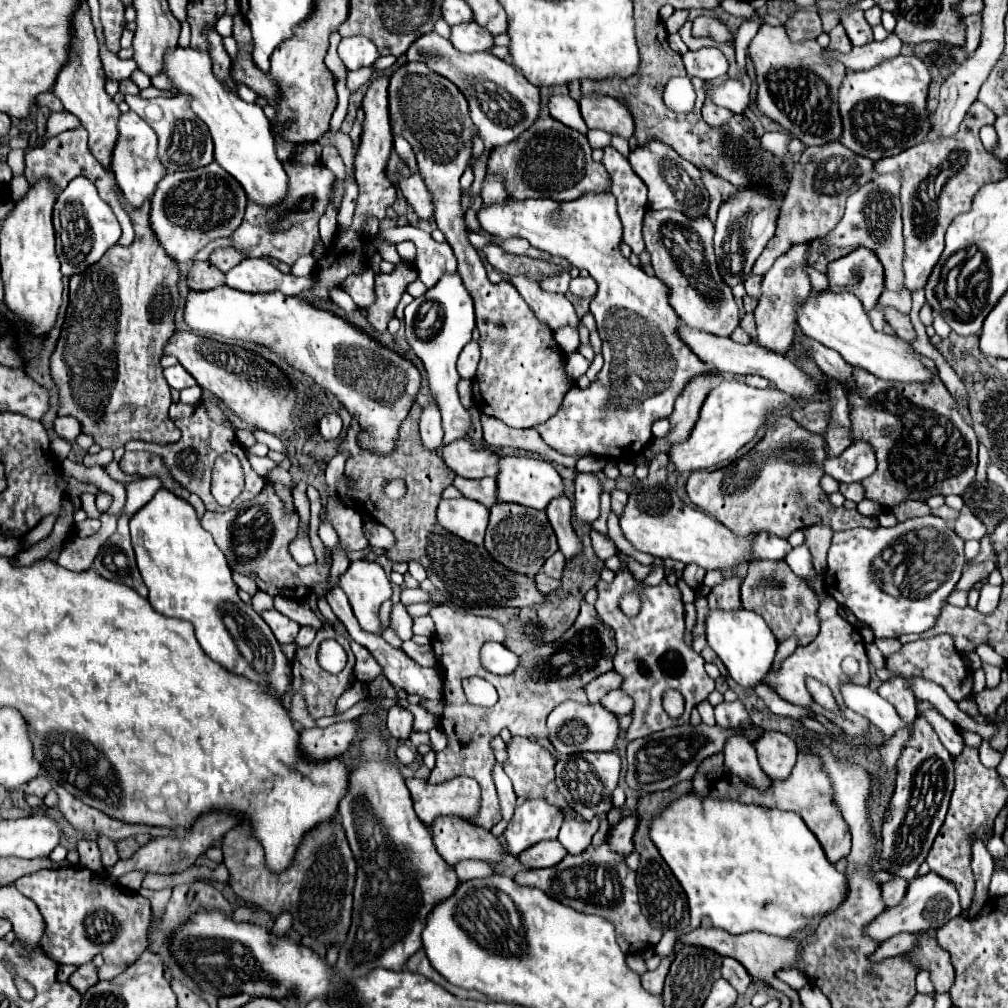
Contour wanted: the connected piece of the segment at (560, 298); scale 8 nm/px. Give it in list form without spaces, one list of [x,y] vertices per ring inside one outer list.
[[[508,275],[508,281],[518,289],[518,293],[524,297],[524,301],[530,305],[530,309],[550,325],[550,329],[558,329],[562,325],[578,327],[578,317],[572,307],[572,303],[562,293],[550,293],[544,291],[538,281],[526,277],[526,275]]]

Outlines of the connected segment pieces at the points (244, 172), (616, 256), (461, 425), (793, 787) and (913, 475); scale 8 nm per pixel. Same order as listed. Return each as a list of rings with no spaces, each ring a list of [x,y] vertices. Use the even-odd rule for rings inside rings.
[[[176,47],[166,51],[164,73],[178,93],[186,93],[190,97],[190,109],[208,125],[218,165],[244,187],[248,199],[260,205],[278,203],[288,191],[288,177],[284,165],[276,157],[274,135],[270,133],[268,117],[262,107],[242,101],[234,89],[226,87],[226,83],[214,75],[208,53],[192,47]]]
[[[586,193],[586,197],[568,203],[556,203],[550,199],[506,199],[478,209],[478,221],[484,231],[498,237],[524,237],[536,249],[548,251],[550,255],[566,257],[578,269],[586,269],[598,283],[598,293],[590,301],[590,313],[598,323],[598,333],[602,337],[604,367],[596,375],[596,381],[586,389],[572,389],[566,393],[562,407],[546,423],[536,425],[540,437],[562,455],[594,455],[614,459],[616,449],[628,449],[632,455],[644,451],[646,443],[652,439],[652,423],[656,419],[668,417],[672,413],[672,401],[682,393],[684,385],[698,373],[712,371],[704,365],[678,337],[674,337],[674,325],[678,325],[678,315],[666,301],[666,285],[656,277],[646,275],[640,267],[628,263],[622,257],[618,245],[622,241],[622,223],[616,213],[616,201],[612,193],[596,195]]]
[[[458,273],[444,275],[442,281],[434,285],[434,289],[428,289],[422,297],[414,299],[406,307],[406,341],[410,349],[420,357],[426,369],[428,391],[442,413],[444,443],[450,443],[454,439],[464,439],[472,427],[472,413],[460,403],[460,395],[456,389],[462,379],[456,371],[456,361],[464,345],[472,339],[474,327],[476,321],[474,321],[472,297],[462,285]]]
[[[802,749],[798,751],[798,761],[790,773],[788,779],[784,781],[772,781],[770,789],[756,789],[746,785],[740,777],[736,775],[726,775],[720,781],[716,781],[714,791],[710,791],[712,797],[732,797],[738,799],[742,803],[754,803],[754,805],[762,805],[762,807],[774,807],[774,809],[788,809],[788,811],[796,811],[804,823],[808,825],[808,829],[816,835],[816,839],[820,841],[826,859],[830,863],[836,863],[838,859],[846,857],[850,853],[852,847],[852,835],[848,829],[848,823],[842,817],[842,811],[838,809],[838,805],[834,803],[834,789],[832,789],[832,781],[828,777],[828,773],[822,769],[822,763],[818,761],[818,757],[804,753]]]
[[[920,355],[920,363],[926,365],[926,369],[932,371],[930,381],[922,383],[900,383],[900,381],[884,381],[868,373],[866,369],[854,367],[852,379],[854,387],[848,389],[848,405],[850,405],[850,439],[852,443],[856,441],[866,441],[872,445],[876,459],[878,459],[878,469],[862,479],[864,495],[866,499],[878,503],[884,507],[884,511],[892,511],[896,505],[908,499],[918,499],[926,501],[932,495],[962,495],[966,491],[966,485],[974,481],[976,473],[976,463],[978,463],[978,443],[974,429],[968,427],[952,401],[952,395],[948,393],[946,385],[938,377],[936,363],[924,355]]]

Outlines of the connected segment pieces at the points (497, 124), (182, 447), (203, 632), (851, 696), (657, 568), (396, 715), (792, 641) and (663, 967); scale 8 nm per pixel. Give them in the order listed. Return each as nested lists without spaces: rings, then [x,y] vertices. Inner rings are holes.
[[[430,31],[418,37],[410,49],[406,51],[408,61],[424,61],[430,69],[436,69],[442,77],[454,81],[458,89],[464,93],[470,105],[470,115],[474,125],[478,127],[478,135],[484,139],[486,149],[494,149],[498,145],[506,145],[514,141],[522,131],[526,131],[538,117],[540,95],[538,87],[530,85],[522,73],[518,73],[510,63],[490,55],[490,53],[458,53],[454,45],[440,37],[436,31]]]
[[[182,401],[176,403],[176,405],[172,403],[172,407],[170,407],[170,419],[172,419],[172,421],[176,423],[176,427],[182,431],[182,437],[180,437],[176,443],[170,443],[170,445],[166,445],[166,447],[160,447],[160,445],[150,445],[150,443],[142,443],[142,441],[130,441],[130,443],[126,445],[126,449],[128,449],[128,451],[148,451],[148,453],[154,453],[154,455],[162,457],[162,461],[164,461],[164,465],[168,467],[170,475],[172,475],[184,489],[188,489],[190,493],[196,493],[196,495],[204,501],[206,511],[226,511],[226,507],[220,507],[220,505],[214,501],[212,493],[210,493],[212,469],[214,469],[214,461],[216,461],[216,457],[218,457],[220,453],[230,451],[230,453],[238,455],[238,457],[240,457],[240,463],[242,463],[242,467],[244,467],[244,475],[246,475],[246,487],[244,487],[244,491],[238,495],[238,499],[236,499],[228,509],[236,509],[240,503],[244,503],[244,501],[248,501],[248,499],[254,499],[254,497],[262,491],[264,479],[258,477],[258,475],[254,473],[254,469],[250,467],[250,463],[248,463],[246,455],[244,455],[244,449],[238,445],[238,441],[236,441],[236,437],[234,437],[232,427],[226,425],[226,423],[216,423],[216,421],[212,421],[212,419],[208,417],[208,411],[206,411],[204,403],[194,403],[194,405],[186,405],[186,403],[182,403]]]
[[[160,489],[152,497],[152,503],[146,503],[130,519],[130,533],[132,547],[134,551],[138,549],[138,569],[150,591],[148,599],[152,607],[166,617],[190,621],[198,633],[198,643],[216,663],[222,663],[234,675],[242,675],[254,683],[270,685],[280,699],[290,685],[290,661],[280,649],[280,653],[276,651],[274,671],[270,675],[260,675],[236,649],[232,635],[224,627],[220,605],[230,599],[238,599],[238,587],[232,579],[232,571],[224,553],[214,543],[212,535],[202,529],[194,507],[170,491]]]
[[[846,681],[840,685],[840,693],[846,707],[874,723],[886,739],[890,739],[890,733],[894,733],[894,729],[902,725],[902,719],[898,717],[896,709],[868,685],[856,685],[852,681]]]
[[[656,559],[656,563],[654,563],[654,571],[642,581],[644,585],[658,585],[662,579],[665,577],[665,568],[663,566],[662,559]]]
[[[400,705],[390,707],[386,717],[386,727],[390,735],[398,739],[408,739],[408,735],[412,733],[412,713],[408,709],[402,709]]]
[[[790,637],[790,639],[782,641],[782,643],[778,645],[778,653],[776,653],[776,659],[774,659],[772,669],[776,669],[776,667],[780,665],[780,661],[782,661],[786,655],[790,655],[790,653],[792,653],[796,647],[798,647],[798,639],[796,639],[796,637]]]
[[[664,959],[658,969],[646,971],[646,973],[642,975],[642,987],[644,987],[648,993],[652,993],[652,995],[662,995],[662,987],[664,987],[664,979],[666,979],[666,973],[668,973],[670,963],[672,963],[672,959]]]

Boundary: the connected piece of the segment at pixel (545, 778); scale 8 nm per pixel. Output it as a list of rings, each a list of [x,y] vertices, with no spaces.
[[[512,737],[510,743],[508,743],[508,747],[506,747],[506,751],[508,751],[508,759],[504,761],[504,771],[506,771],[506,775],[514,783],[516,797],[544,799],[546,803],[554,805],[558,811],[562,811],[562,813],[568,813],[570,811],[570,815],[576,821],[586,823],[578,813],[574,813],[568,807],[568,803],[564,801],[564,797],[556,791],[556,785],[554,785],[554,765],[556,765],[556,759],[554,759],[554,755],[548,749],[544,749],[544,747],[540,747],[540,745],[532,743],[532,741],[528,741],[526,737]]]

